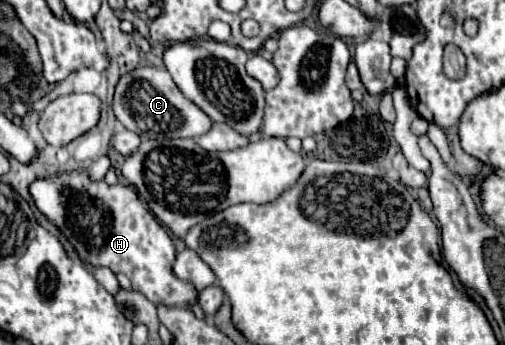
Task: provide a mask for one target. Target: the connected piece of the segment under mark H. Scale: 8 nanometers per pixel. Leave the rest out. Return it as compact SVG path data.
M75 168L33 180L29 184L29 194L37 210L61 230L89 268L103 266L115 274L127 274L133 288L155 306L191 310L191 306L197 304L199 290L173 274L177 250L169 230L153 216L147 202L139 198L131 184L107 184L105 178L93 180L87 168Z

